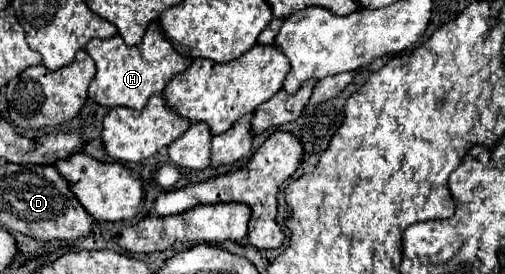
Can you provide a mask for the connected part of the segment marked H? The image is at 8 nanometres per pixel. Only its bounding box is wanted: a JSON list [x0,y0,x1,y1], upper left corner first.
[85,22,191,110]

